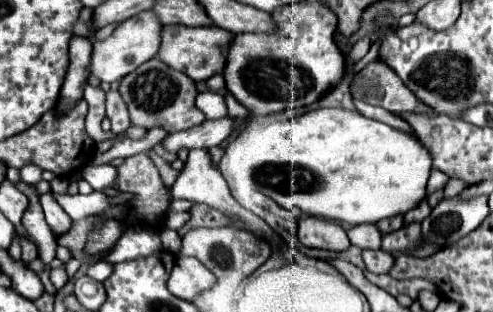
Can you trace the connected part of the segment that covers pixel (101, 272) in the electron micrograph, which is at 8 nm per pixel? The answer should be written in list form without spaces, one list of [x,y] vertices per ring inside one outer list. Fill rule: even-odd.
[[[104,260],[96,262],[94,266],[88,268],[88,276],[94,278],[94,280],[100,280],[100,282],[104,282],[112,272],[114,272],[114,264],[112,262],[104,262]]]

